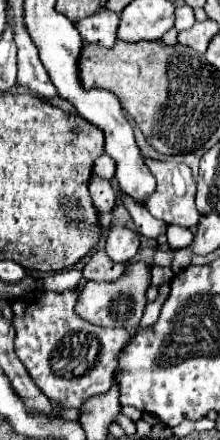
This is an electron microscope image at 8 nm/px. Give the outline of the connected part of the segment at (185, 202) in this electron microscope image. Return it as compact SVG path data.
M145 159L147 167L157 179L157 189L155 193L145 201L145 207L149 213L157 219L163 219L165 223L175 223L181 227L195 227L199 223L199 211L195 207L195 179L191 175L191 169L183 163L165 163L165 161L155 161L155 159Z

